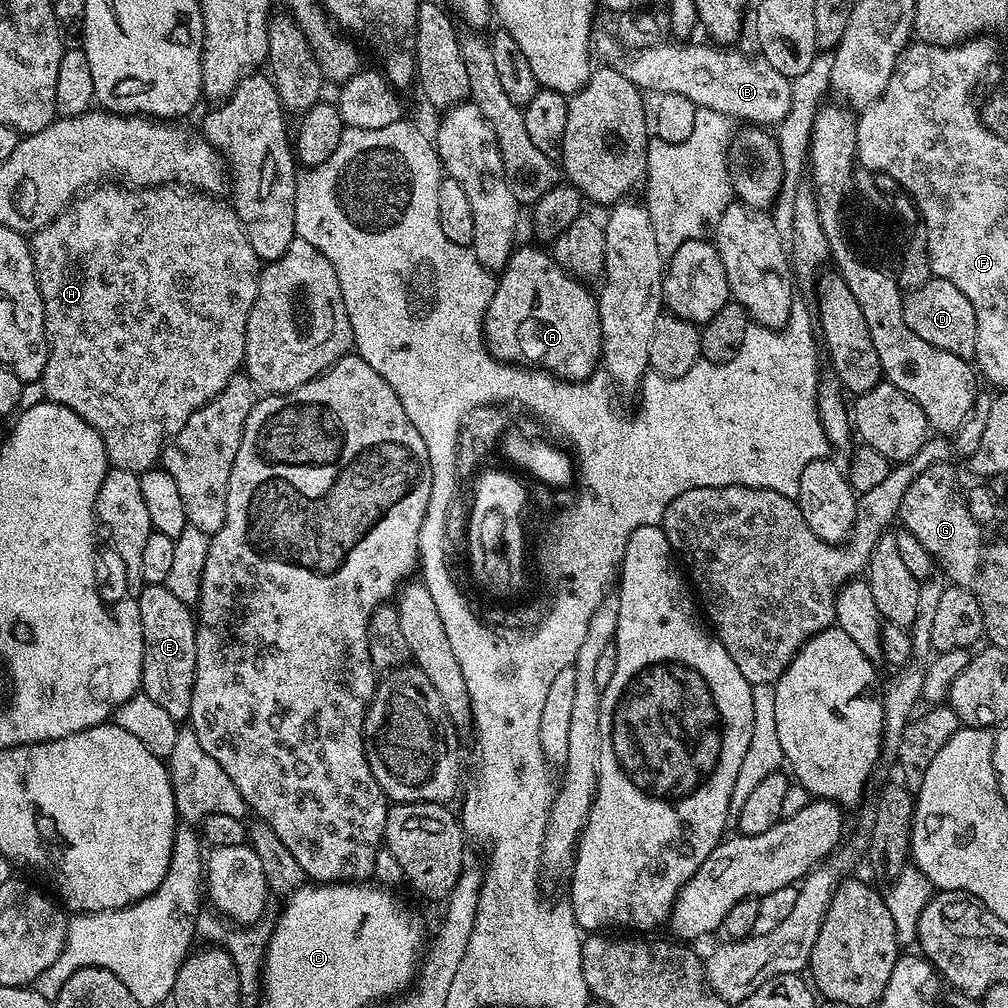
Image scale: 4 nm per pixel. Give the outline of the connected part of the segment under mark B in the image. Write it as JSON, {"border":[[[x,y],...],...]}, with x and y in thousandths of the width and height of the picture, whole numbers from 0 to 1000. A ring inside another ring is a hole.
{"border":[[[592,31],[589,36],[589,56],[596,64],[613,68],[621,78],[636,89],[651,91],[650,93],[671,92],[685,97],[693,107],[712,109],[719,115],[732,117],[750,125],[772,125],[784,109],[786,89],[785,78],[773,73],[772,69],[760,62],[757,56],[747,54],[740,56],[724,48],[687,44],[688,42],[656,42],[648,48],[639,48],[636,52],[620,50],[606,31]]]}

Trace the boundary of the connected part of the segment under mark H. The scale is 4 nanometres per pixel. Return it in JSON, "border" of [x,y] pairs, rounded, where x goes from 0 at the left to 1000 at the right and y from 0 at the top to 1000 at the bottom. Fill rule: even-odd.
{"border":[[[107,181],[84,189],[67,203],[63,212],[54,216],[54,220],[31,231],[32,259],[44,297],[44,322],[48,336],[46,367],[42,374],[45,394],[53,401],[65,403],[86,421],[93,423],[105,442],[108,461],[117,466],[138,470],[156,463],[163,441],[177,431],[177,427],[181,427],[181,423],[185,423],[185,415],[208,399],[208,395],[215,393],[220,383],[224,383],[224,379],[239,368],[244,347],[244,319],[256,292],[260,260],[244,236],[242,221],[236,216],[234,207],[225,197],[218,197],[222,196],[197,188],[180,188],[175,185],[133,187]]]}

